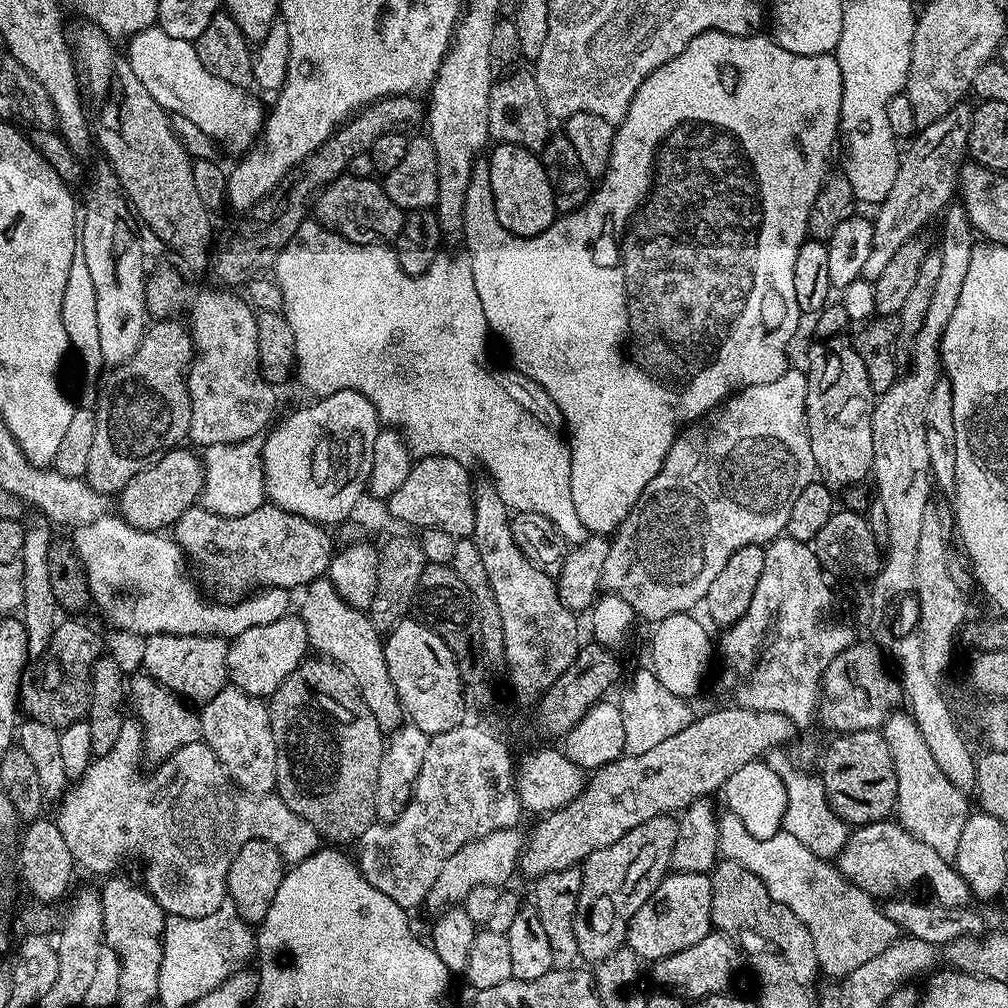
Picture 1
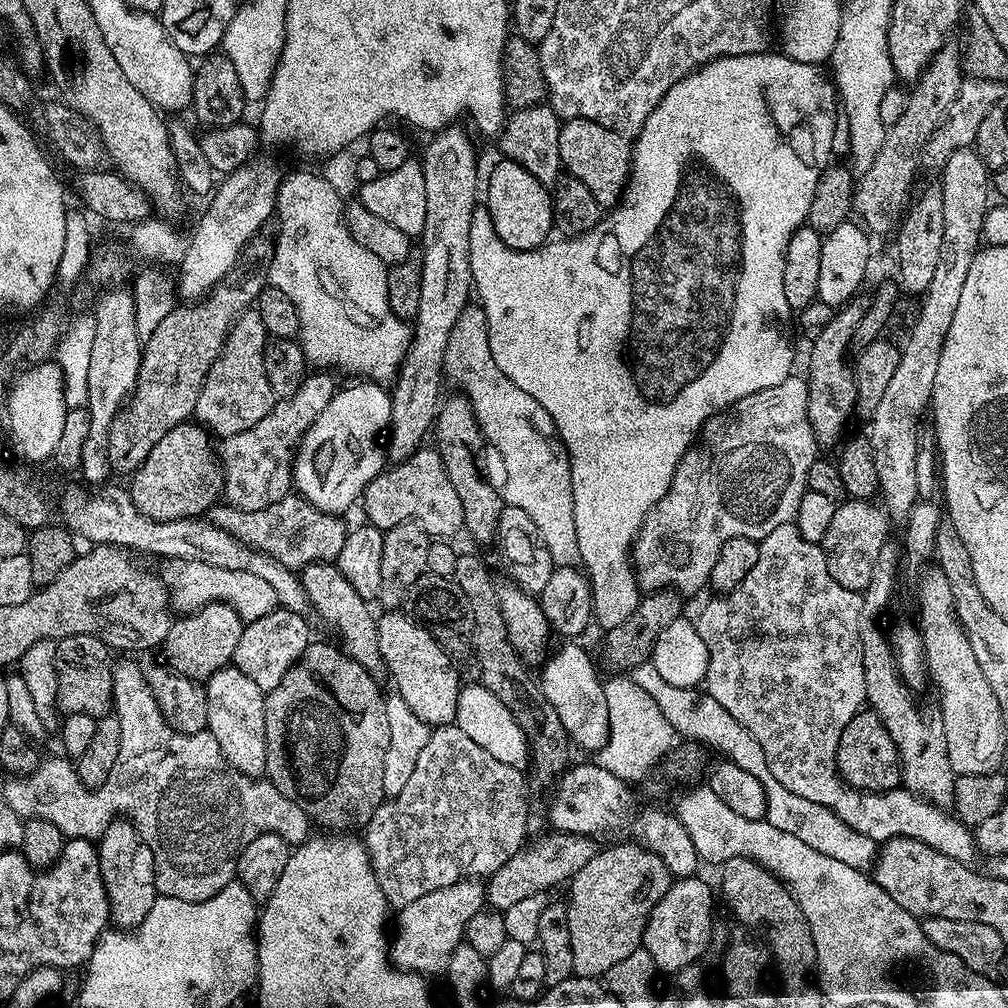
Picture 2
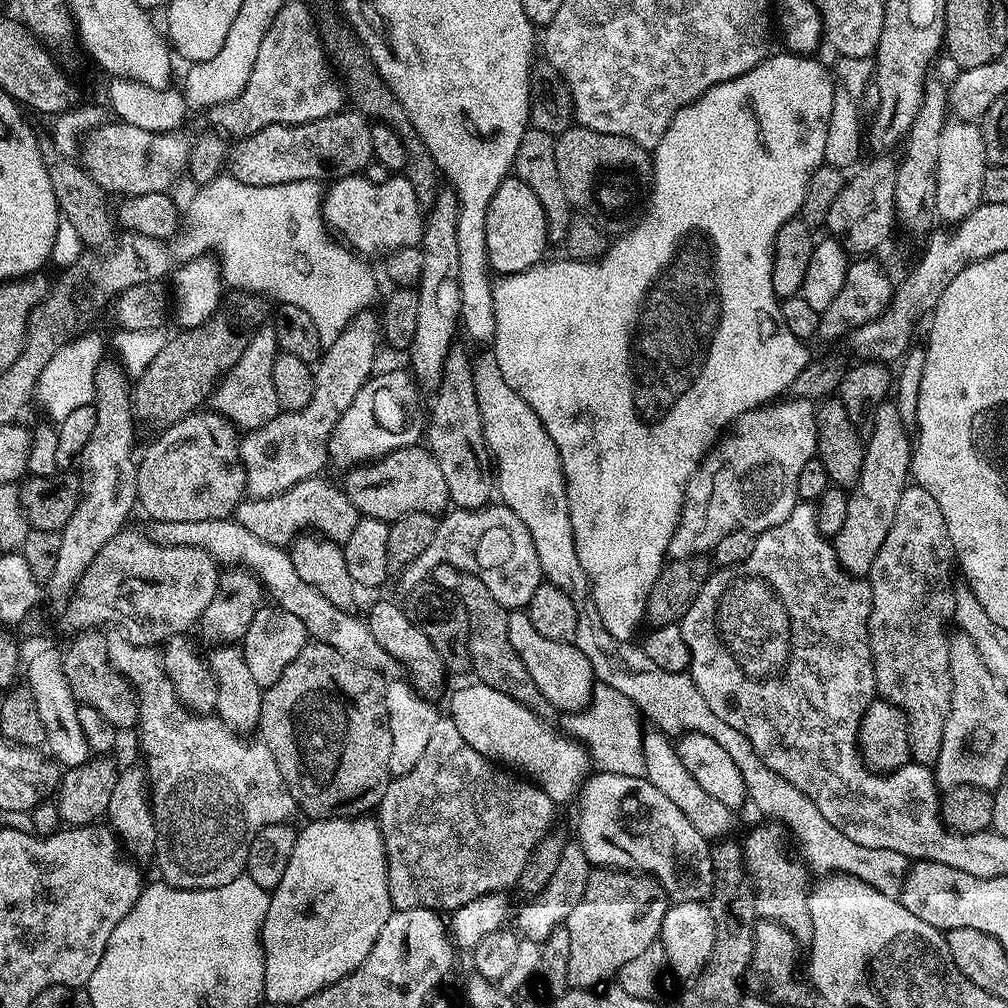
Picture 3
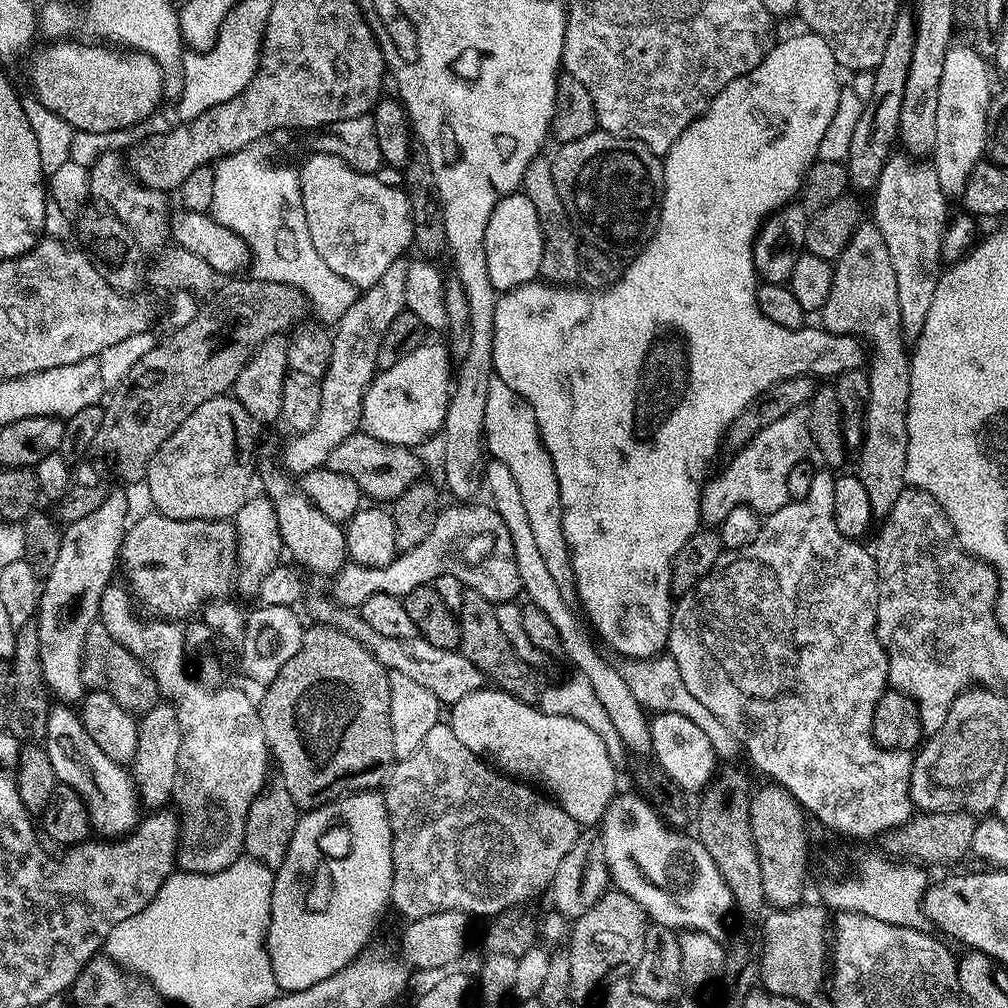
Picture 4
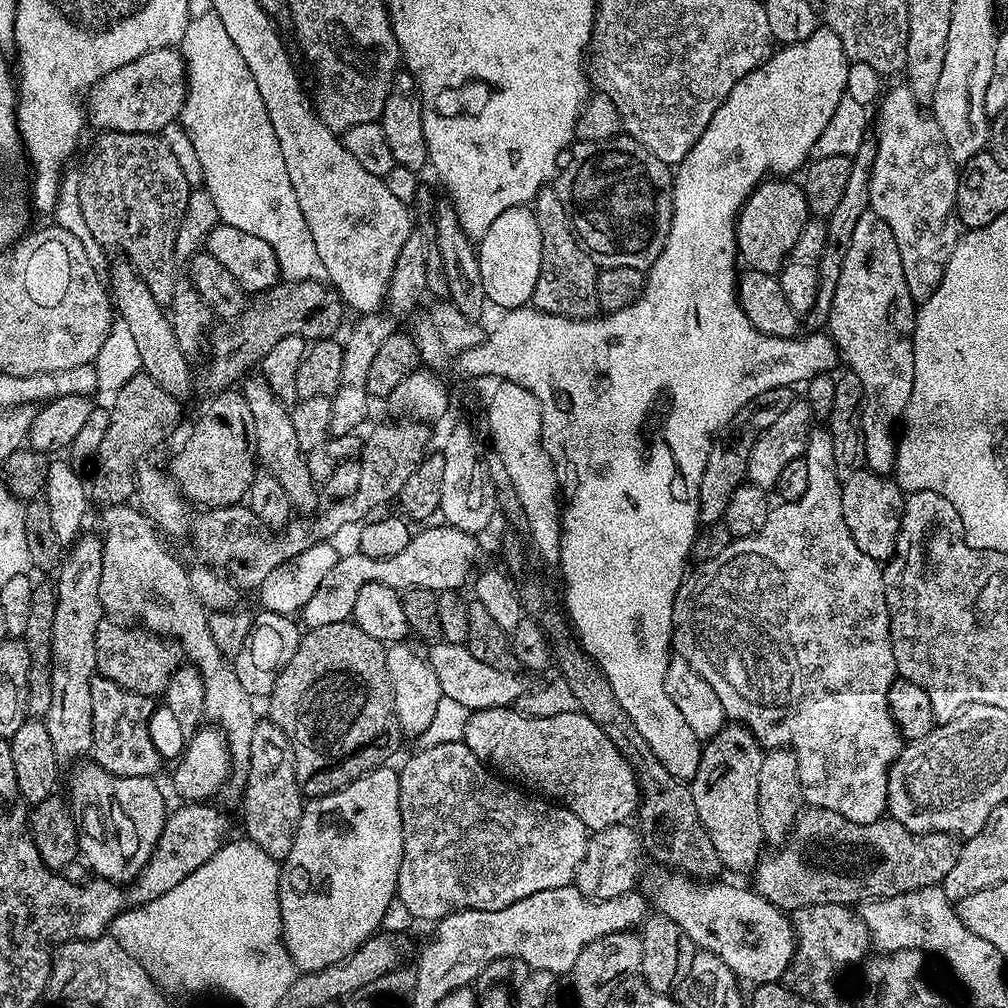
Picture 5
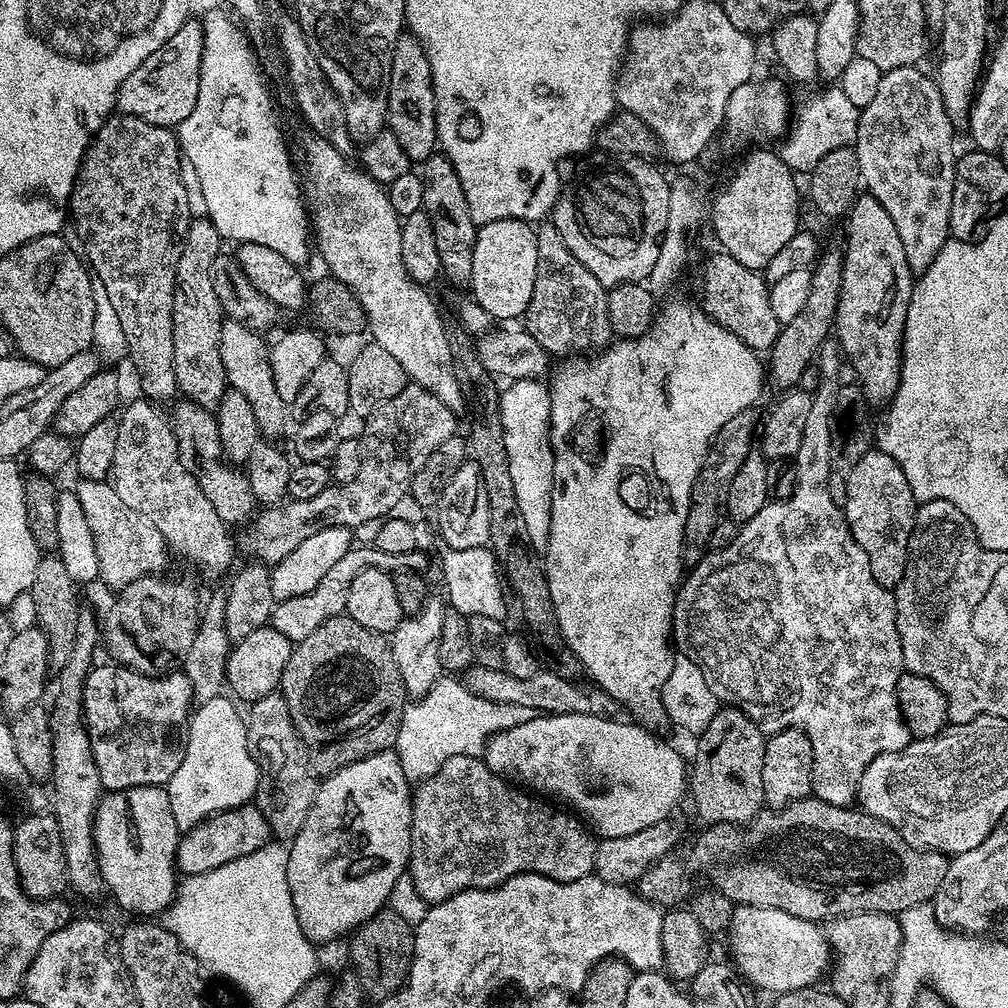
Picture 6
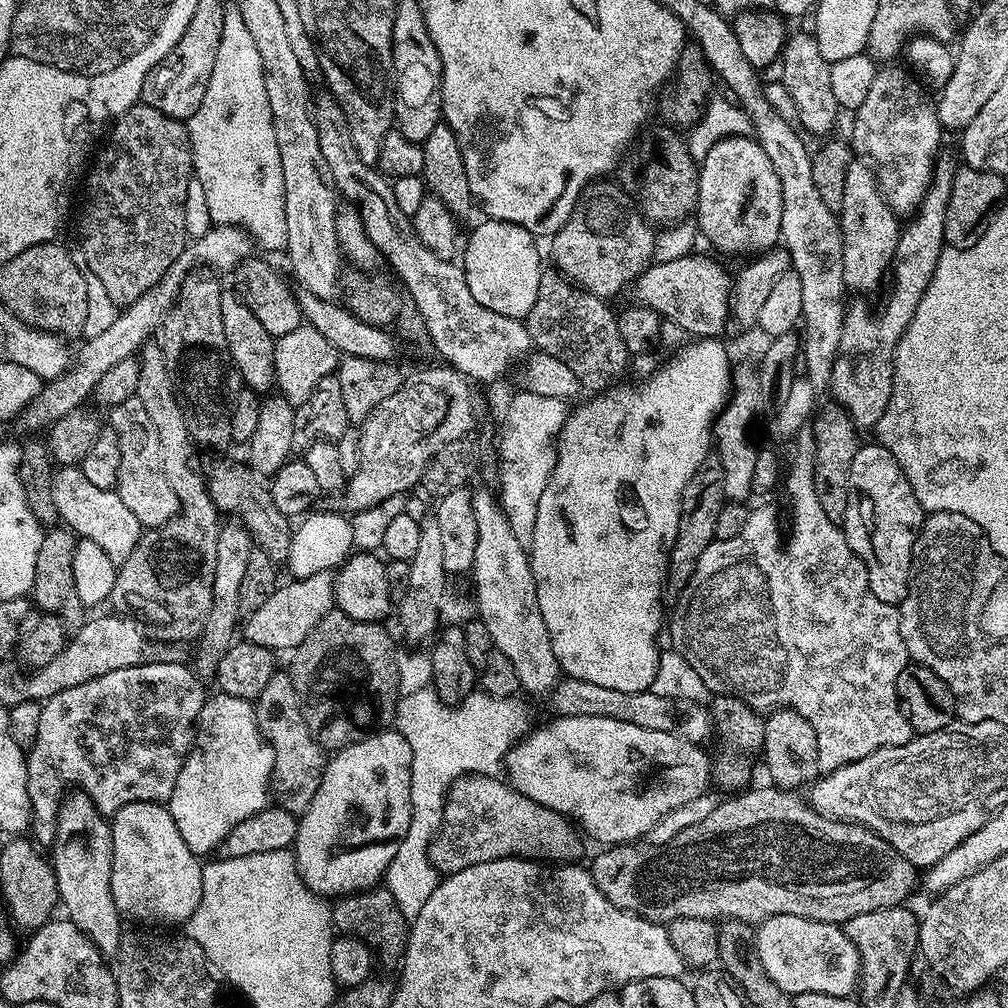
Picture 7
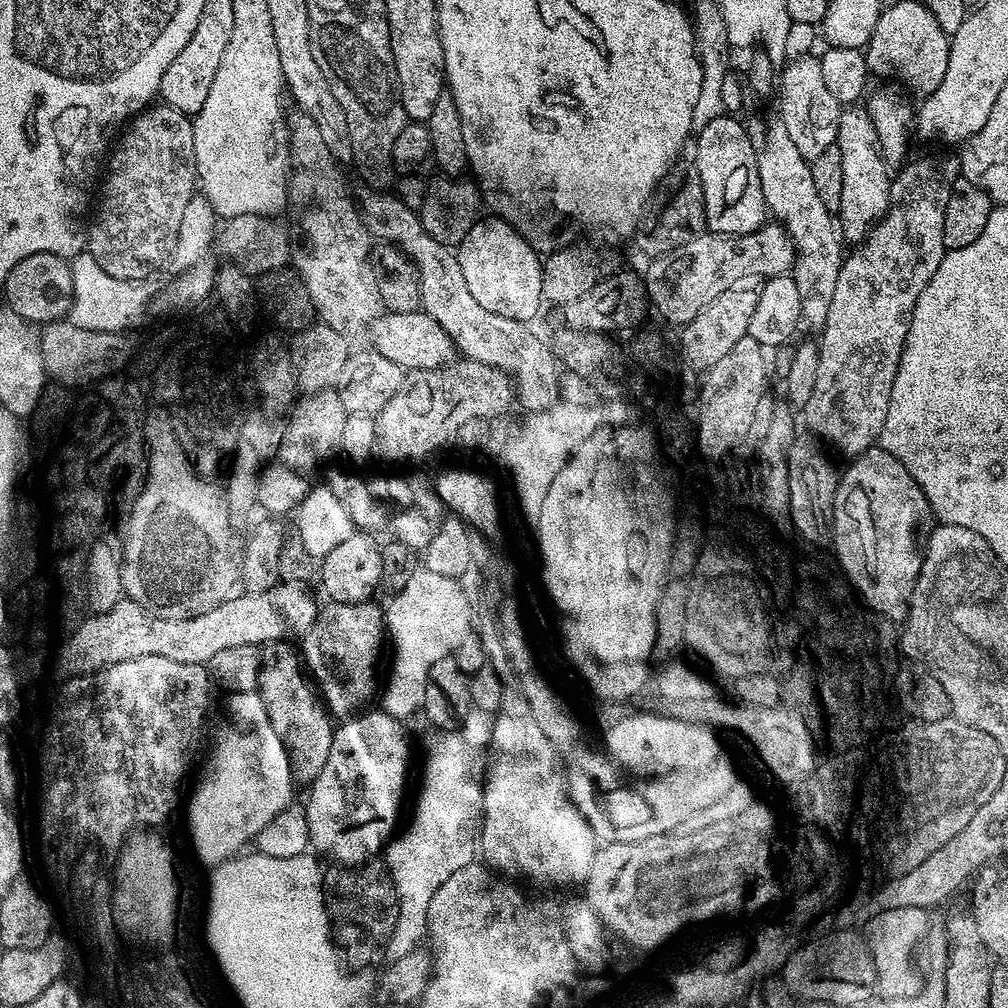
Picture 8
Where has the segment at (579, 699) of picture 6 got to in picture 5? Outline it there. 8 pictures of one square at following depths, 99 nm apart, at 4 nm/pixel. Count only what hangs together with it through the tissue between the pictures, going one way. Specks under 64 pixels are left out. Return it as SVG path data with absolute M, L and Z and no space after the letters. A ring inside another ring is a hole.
M436 642L426 652L428 664L433 668L435 677L441 687L441 694L446 698L454 698L454 702L462 702L472 712L483 708L506 708L515 705L516 700L530 691L529 677L519 671L498 670L474 658L467 646L462 644L446 644Z

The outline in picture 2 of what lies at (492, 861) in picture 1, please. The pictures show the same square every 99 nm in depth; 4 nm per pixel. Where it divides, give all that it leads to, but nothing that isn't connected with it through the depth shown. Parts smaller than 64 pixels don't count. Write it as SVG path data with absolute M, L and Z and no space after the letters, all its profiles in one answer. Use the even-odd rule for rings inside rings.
M476 878L459 880L442 890L422 894L422 898L410 902L410 906L399 909L400 933L396 937L393 935L390 940L391 963L401 970L414 972L425 978L433 978L432 976L438 975L439 972L440 975L447 973L448 963L454 954L454 950L465 939L464 931L470 922L470 918L474 918L474 914L481 912L485 904L485 885Z

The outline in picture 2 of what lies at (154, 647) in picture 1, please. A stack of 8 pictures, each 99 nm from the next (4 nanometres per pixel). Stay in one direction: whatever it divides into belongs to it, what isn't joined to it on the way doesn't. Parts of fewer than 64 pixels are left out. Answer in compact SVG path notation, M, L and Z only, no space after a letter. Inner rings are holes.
M207 604L197 610L173 619L162 645L163 663L178 674L197 682L207 682L215 672L232 664L232 655L238 647L238 638L246 621L228 604Z

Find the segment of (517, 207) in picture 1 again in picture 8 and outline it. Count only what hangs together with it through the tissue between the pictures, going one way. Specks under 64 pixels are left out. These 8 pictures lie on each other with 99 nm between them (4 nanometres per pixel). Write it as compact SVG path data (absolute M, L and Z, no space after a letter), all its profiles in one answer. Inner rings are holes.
M477 219L455 249L471 296L485 310L505 318L532 322L544 300L542 260L535 247L506 220Z

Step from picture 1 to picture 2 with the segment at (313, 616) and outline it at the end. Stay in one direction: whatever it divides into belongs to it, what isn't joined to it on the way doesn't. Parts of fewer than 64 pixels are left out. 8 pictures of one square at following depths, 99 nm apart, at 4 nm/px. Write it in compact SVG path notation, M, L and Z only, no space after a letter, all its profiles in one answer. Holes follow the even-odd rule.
M335 563L311 564L298 572L302 586L312 603L312 612L320 615L334 631L340 635L339 643L354 662L358 662L369 672L373 678L380 678L385 675L386 669L384 659L378 650L378 626L377 617L372 616L369 601L363 600L346 582L342 570L336 568Z

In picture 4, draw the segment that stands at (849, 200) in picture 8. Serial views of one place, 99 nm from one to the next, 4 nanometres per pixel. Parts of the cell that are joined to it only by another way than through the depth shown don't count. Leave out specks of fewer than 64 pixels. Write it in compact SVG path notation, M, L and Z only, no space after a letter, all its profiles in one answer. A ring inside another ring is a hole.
M864 222L856 228L847 244L846 250L833 265L830 295L820 311L821 327L834 336L859 335L864 336L874 324L874 337L868 341L870 355L868 358L868 381L870 382L870 398L865 408L865 425L862 429L860 456L856 475L866 487L866 494L870 497L870 504L875 515L887 517L898 494L901 493L907 480L906 449L909 446L908 410L910 398L910 368L911 357L908 342L904 338L900 318L900 304L898 302L898 287L892 259L888 255L888 248L881 232L875 223Z

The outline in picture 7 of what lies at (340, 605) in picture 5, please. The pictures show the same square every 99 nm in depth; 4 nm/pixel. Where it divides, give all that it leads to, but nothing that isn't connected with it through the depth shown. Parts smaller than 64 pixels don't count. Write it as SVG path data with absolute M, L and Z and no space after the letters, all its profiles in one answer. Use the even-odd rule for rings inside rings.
M331 571L301 579L292 578L288 582L277 586L274 594L270 594L270 598L266 598L258 610L247 613L242 624L242 636L247 643L273 650L294 649L302 642L302 638L306 638L306 634L310 634L310 630L314 630L314 626L318 626L318 622L322 622L322 618L326 618L328 612L333 611L336 589Z

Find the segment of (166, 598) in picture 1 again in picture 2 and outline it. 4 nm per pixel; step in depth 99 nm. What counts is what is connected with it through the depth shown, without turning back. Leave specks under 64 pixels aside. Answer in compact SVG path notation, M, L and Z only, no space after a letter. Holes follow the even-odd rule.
M165 559L164 569L158 575L168 587L170 604L177 613L197 612L207 604L228 604L244 621L266 618L278 606L278 594L270 582L246 574L246 570L222 570L222 566L210 566L201 560Z

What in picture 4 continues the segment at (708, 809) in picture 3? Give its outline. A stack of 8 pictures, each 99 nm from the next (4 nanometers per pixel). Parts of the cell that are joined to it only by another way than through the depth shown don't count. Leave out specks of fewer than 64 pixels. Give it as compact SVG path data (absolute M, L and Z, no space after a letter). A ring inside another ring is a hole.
M495 458L489 459L484 465L483 483L486 485L486 492L492 495L493 501L491 500L491 503L497 514L502 518L502 522L506 522L506 528L510 530L523 595L525 597L528 595L527 599L531 604L538 610L542 610L550 618L550 622L554 622L560 638L562 656L565 656L573 664L573 669L577 673L583 675L590 682L594 694L597 695L598 700L606 710L606 714L609 715L610 721L613 722L614 728L621 736L621 741L625 746L631 751L633 748L636 752L651 753L652 726L649 713L640 705L638 698L634 698L634 694L630 694L630 686L626 686L626 682L622 682L622 676L618 674L615 665L600 656L599 650L596 649L597 641L590 633L589 627L578 615L577 609L562 594L558 582L554 582L554 577L550 575L550 569L546 567L546 562L536 545L534 530L530 530L530 517L526 514L526 505L522 503L518 482L514 482L514 474L510 474L506 462Z

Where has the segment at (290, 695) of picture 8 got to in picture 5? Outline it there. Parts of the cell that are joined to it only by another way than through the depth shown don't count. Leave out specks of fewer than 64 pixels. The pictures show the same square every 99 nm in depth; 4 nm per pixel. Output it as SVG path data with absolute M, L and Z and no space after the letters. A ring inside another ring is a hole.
M264 718L259 721L254 730L254 742L250 742L250 762L248 771L242 785L244 791L244 832L247 839L252 840L270 858L283 862L290 854L290 846L294 846L294 834L300 825L300 819L304 813L305 797L300 790L300 783L296 777L296 759L290 738L271 719Z

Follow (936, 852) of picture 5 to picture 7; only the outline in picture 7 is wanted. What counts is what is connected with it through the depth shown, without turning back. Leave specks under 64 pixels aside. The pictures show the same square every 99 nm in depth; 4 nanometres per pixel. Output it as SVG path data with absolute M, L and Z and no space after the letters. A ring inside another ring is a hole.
M775 786L768 788L749 787L739 794L731 795L729 798L721 799L718 810L714 814L702 818L698 826L690 826L690 830L682 830L678 838L674 838L668 844L661 844L644 860L644 852L635 843L618 844L608 846L593 864L590 864L590 871L598 890L614 902L624 912L632 912L635 916L640 916L644 920L649 920L655 924L670 925L678 918L698 918L713 922L723 922L725 920L740 920L749 926L759 926L765 920L778 914L794 914L798 918L810 918L818 922L827 924L844 925L850 918L858 918L858 914L870 914L870 910L882 910L883 908L899 908L905 903L904 900L912 891L918 888L918 869L911 862L902 858L900 854L890 847L884 839L876 832L863 828L861 824L853 824L851 820L834 820L830 816L823 816L816 811L811 803L799 800L792 790L785 790Z

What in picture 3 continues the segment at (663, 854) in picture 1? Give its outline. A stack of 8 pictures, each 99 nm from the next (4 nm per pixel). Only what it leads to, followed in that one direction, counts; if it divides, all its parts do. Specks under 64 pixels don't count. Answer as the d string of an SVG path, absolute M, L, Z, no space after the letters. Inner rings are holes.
M597 867L588 876L582 902L570 910L566 927L570 930L569 985L576 990L592 990L603 980L610 981L638 954L658 940L662 918L670 897L655 876Z

